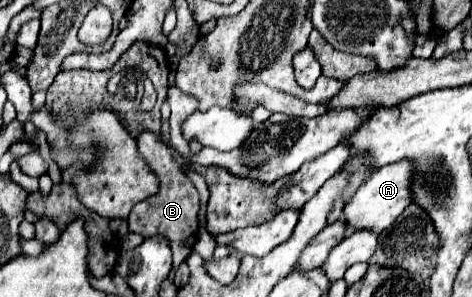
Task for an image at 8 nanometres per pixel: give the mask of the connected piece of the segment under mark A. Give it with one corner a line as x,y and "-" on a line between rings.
395,162
373,172
373,176
357,188
357,194
345,204
341,220
353,230
371,230
375,234
383,232
395,222
395,218
409,206
409,178
413,176
413,166
409,162

